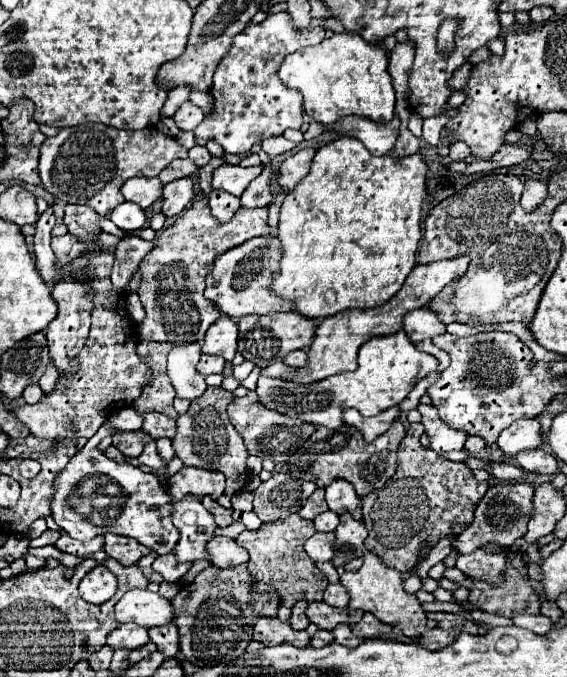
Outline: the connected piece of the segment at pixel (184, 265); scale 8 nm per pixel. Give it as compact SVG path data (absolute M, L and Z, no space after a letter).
M197 194L189 208L185 208L169 228L157 234L155 248L139 266L141 288L137 294L145 308L145 318L137 326L137 336L141 340L171 342L175 346L203 342L209 326L221 316L217 306L203 296L205 276L211 272L215 258L253 236L267 234L271 234L267 208L239 208L229 222L221 224L211 216L203 194Z

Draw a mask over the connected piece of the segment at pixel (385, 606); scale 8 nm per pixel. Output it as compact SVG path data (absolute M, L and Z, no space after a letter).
M365 552L363 554L363 566L359 570L355 570L355 572L341 574L339 582L349 592L349 608L371 612L381 622L391 624L391 626L399 626L401 632L405 636L409 636L409 638L417 638L417 636L421 636L421 632L427 632L429 626L433 626L431 620L427 620L417 596L405 592L405 588L403 588L403 574L399 570L389 568L373 552Z

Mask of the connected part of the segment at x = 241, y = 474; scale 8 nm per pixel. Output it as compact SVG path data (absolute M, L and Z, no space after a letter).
M209 386L197 402L191 402L189 410L177 418L177 434L173 438L173 448L177 458L185 466L201 466L209 470L221 470L227 478L227 494L233 496L249 480L247 474L247 450L243 446L241 434L231 426L227 418L227 406L233 400L233 392L223 386Z

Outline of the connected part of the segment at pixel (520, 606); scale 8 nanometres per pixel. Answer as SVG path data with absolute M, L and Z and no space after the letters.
M507 566L505 570L505 582L501 586L483 584L475 580L473 588L469 590L469 600L479 610L493 612L507 618L519 612L539 614L539 606L541 606L537 592L511 566Z

